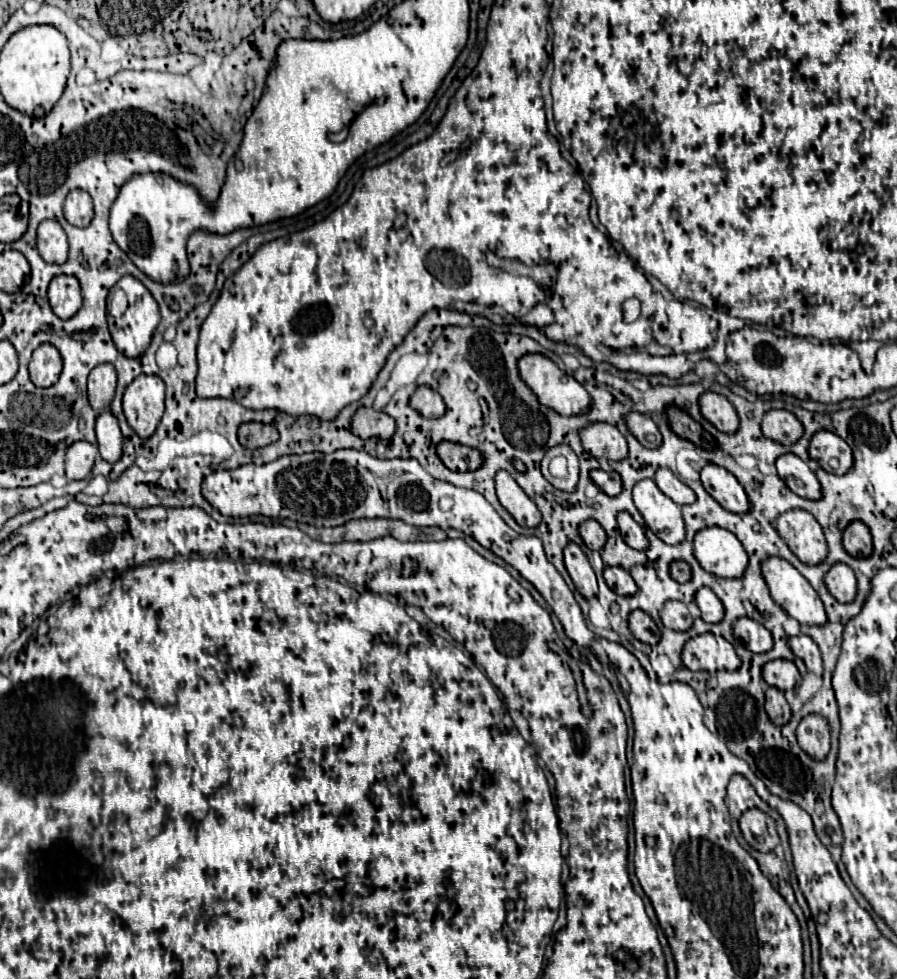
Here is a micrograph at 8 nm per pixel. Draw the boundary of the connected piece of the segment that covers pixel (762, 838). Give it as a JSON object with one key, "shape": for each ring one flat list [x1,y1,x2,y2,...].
{"shape":[[750,808,740,818,740,830,744,840,758,852,772,852,780,838,776,834,776,822,758,808]]}

